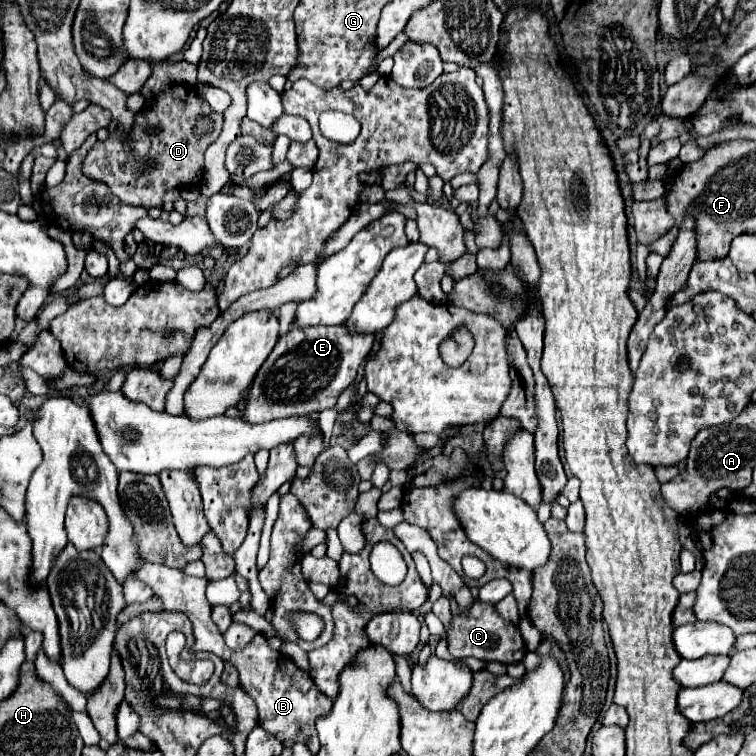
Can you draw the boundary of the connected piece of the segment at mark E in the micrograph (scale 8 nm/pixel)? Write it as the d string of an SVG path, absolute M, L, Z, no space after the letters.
M314 325L314 327L290 327L290 331L278 339L272 355L260 367L250 391L248 403L244 411L244 419L248 423L264 423L282 417L298 417L312 411L332 409L338 403L340 393L356 379L358 367L366 361L368 353L374 347L374 333L350 331L344 325Z

